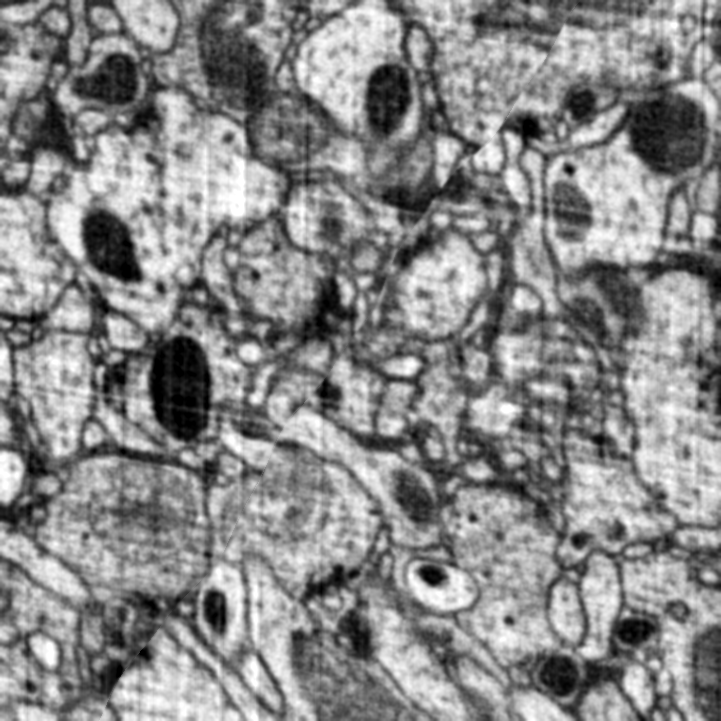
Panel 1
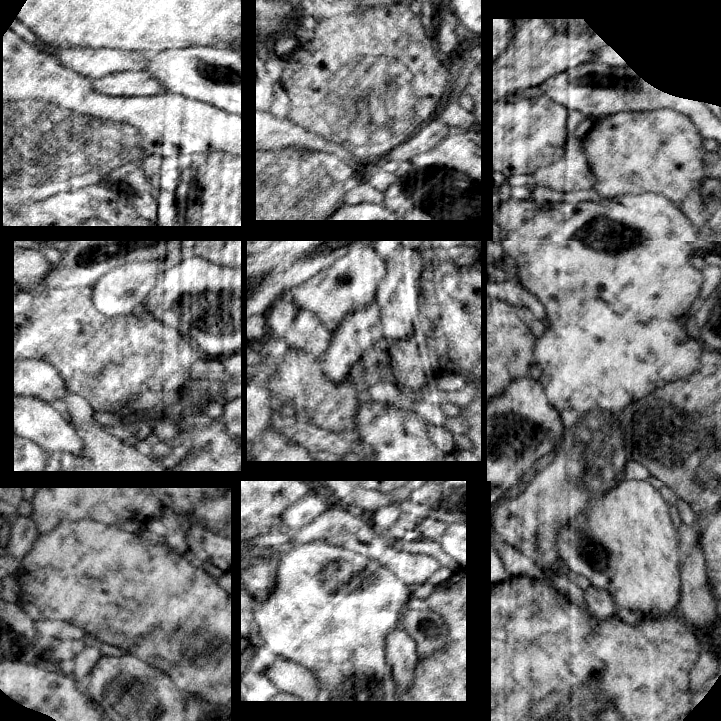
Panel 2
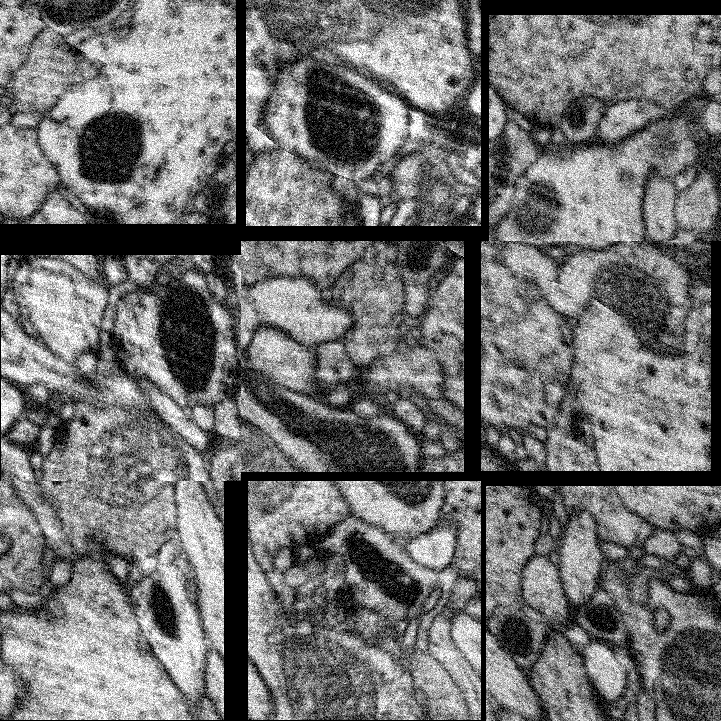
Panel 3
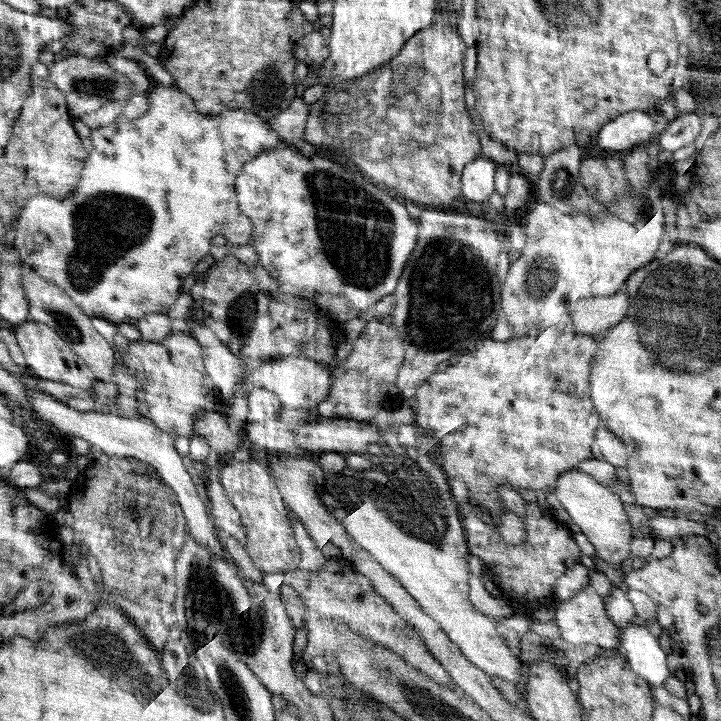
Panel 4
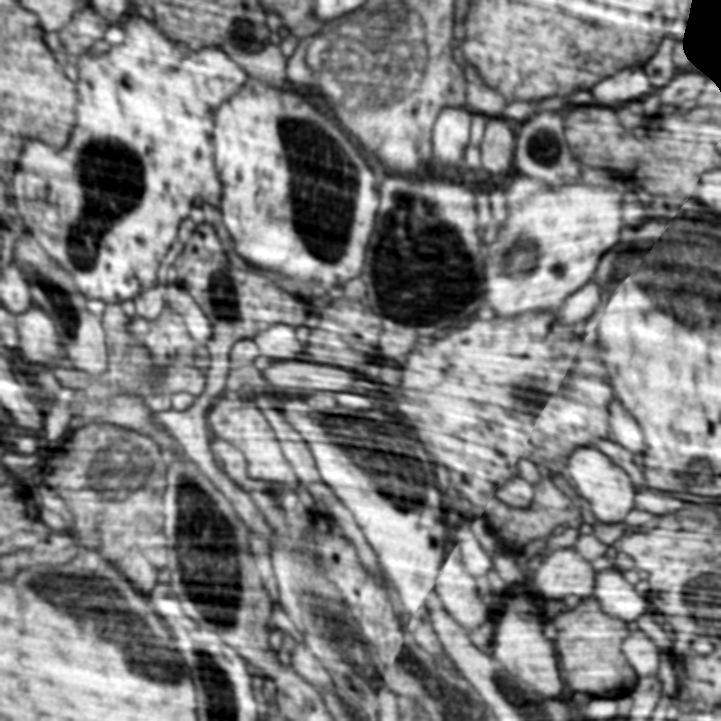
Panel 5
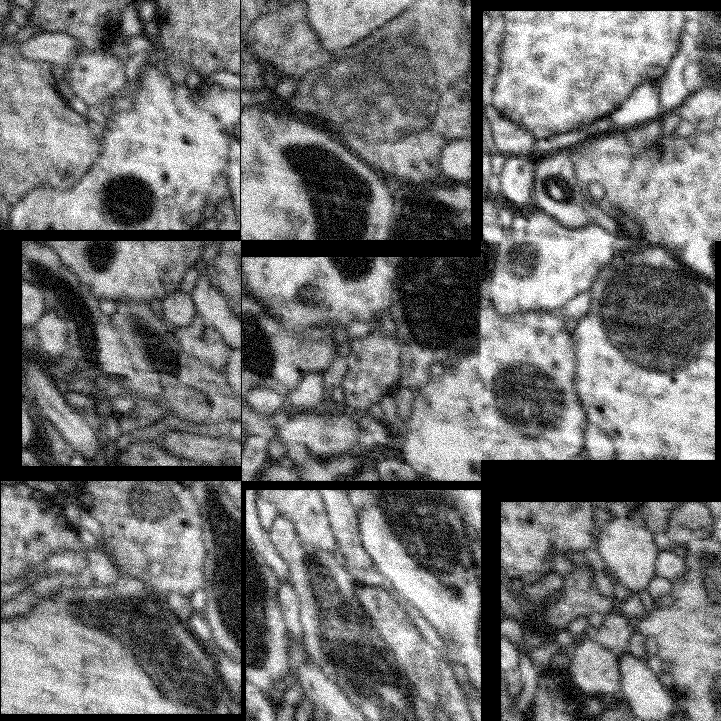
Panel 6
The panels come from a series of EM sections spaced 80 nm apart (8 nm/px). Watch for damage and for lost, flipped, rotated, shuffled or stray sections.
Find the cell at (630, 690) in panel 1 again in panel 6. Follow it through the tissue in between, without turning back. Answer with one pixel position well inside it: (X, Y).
(650, 701)

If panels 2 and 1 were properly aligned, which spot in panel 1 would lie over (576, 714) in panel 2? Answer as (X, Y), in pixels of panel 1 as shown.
(542, 14)

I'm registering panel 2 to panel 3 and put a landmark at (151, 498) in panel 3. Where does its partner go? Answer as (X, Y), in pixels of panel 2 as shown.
(327, 106)

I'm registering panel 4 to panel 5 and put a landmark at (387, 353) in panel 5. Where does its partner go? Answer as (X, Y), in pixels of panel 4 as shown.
(399, 390)

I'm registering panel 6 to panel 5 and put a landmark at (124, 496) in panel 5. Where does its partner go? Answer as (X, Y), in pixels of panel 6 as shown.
(161, 527)

